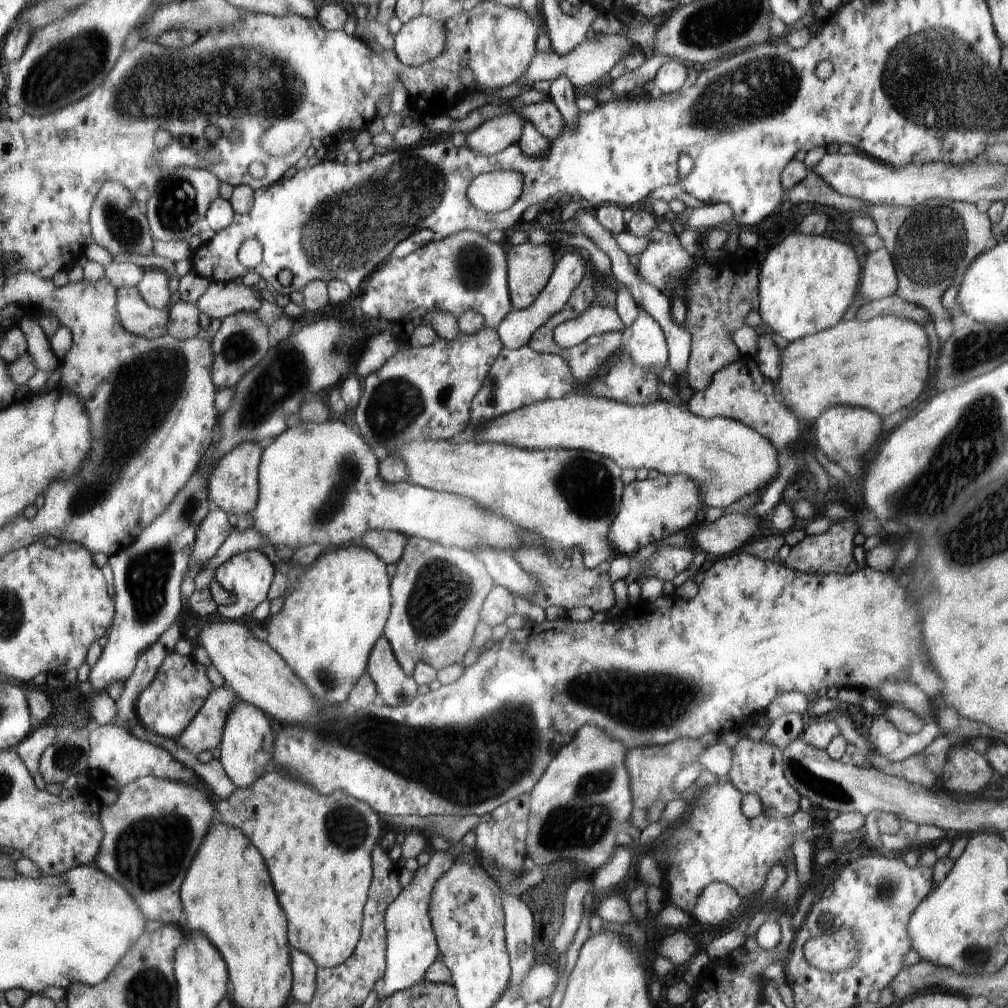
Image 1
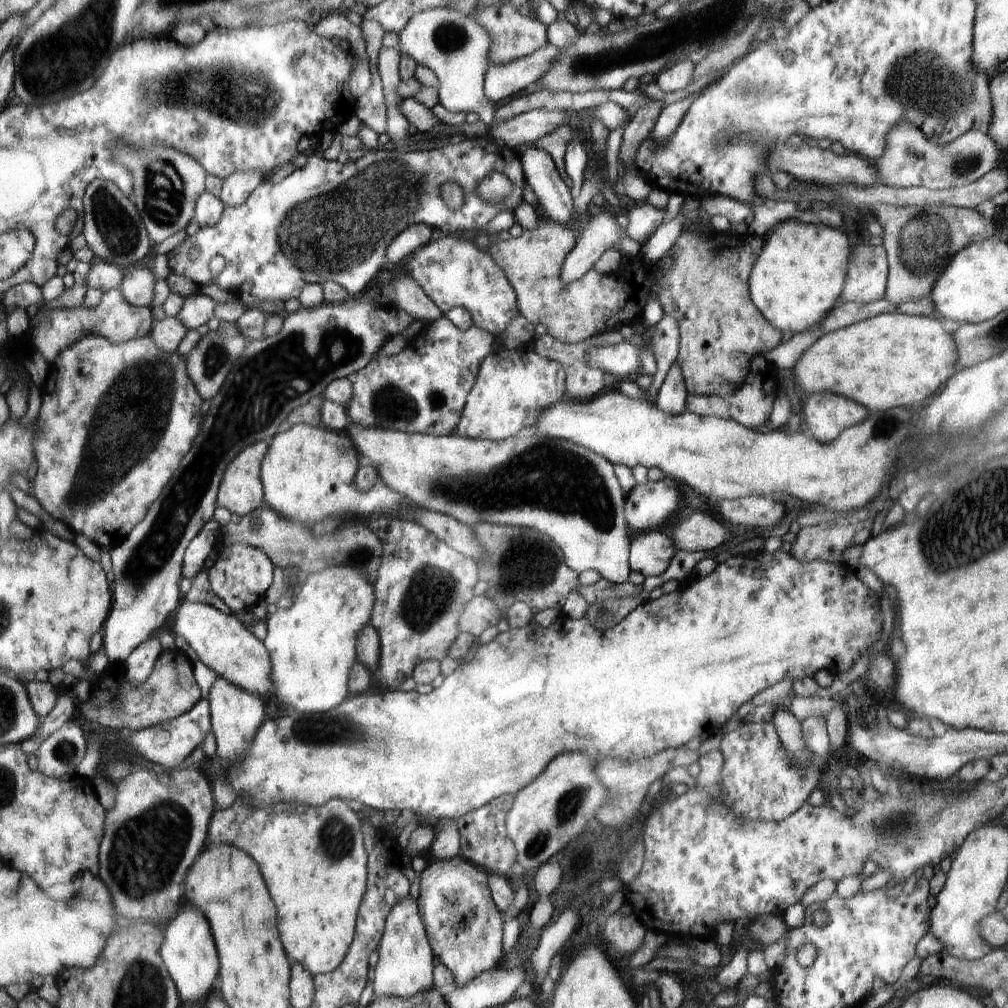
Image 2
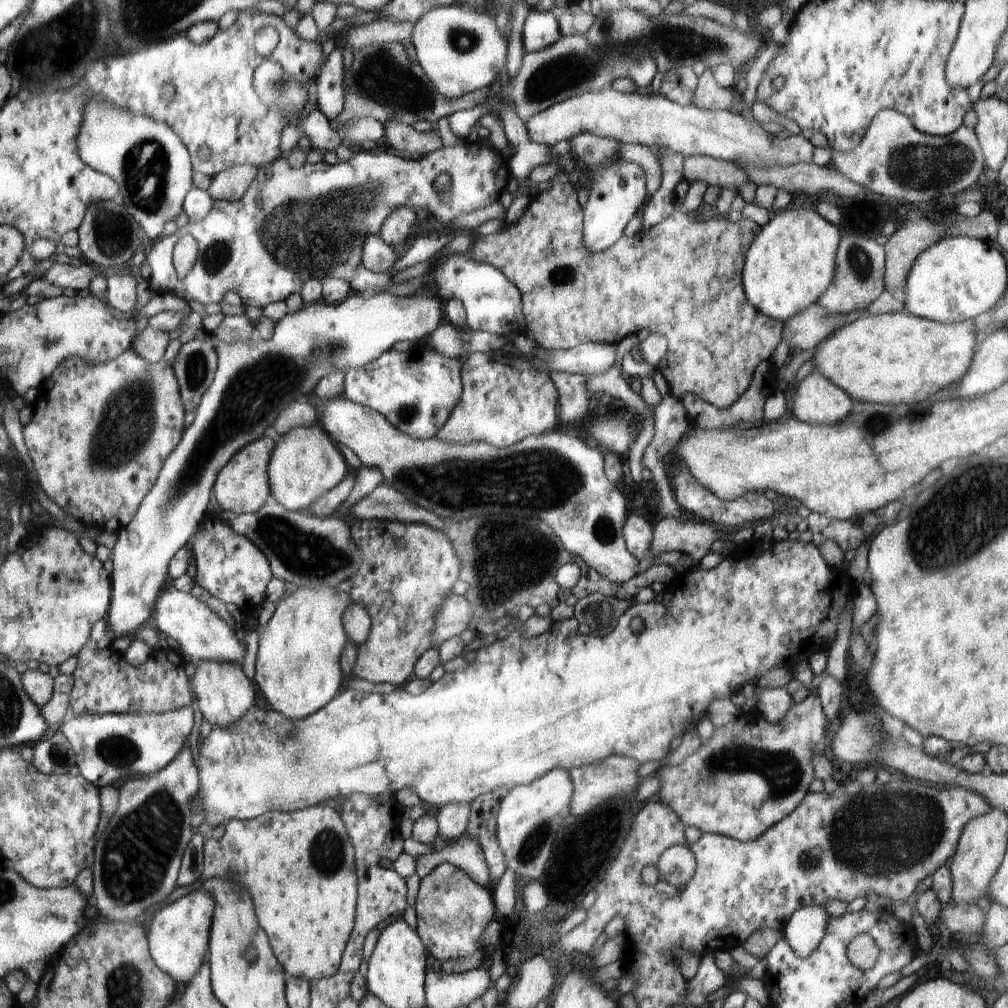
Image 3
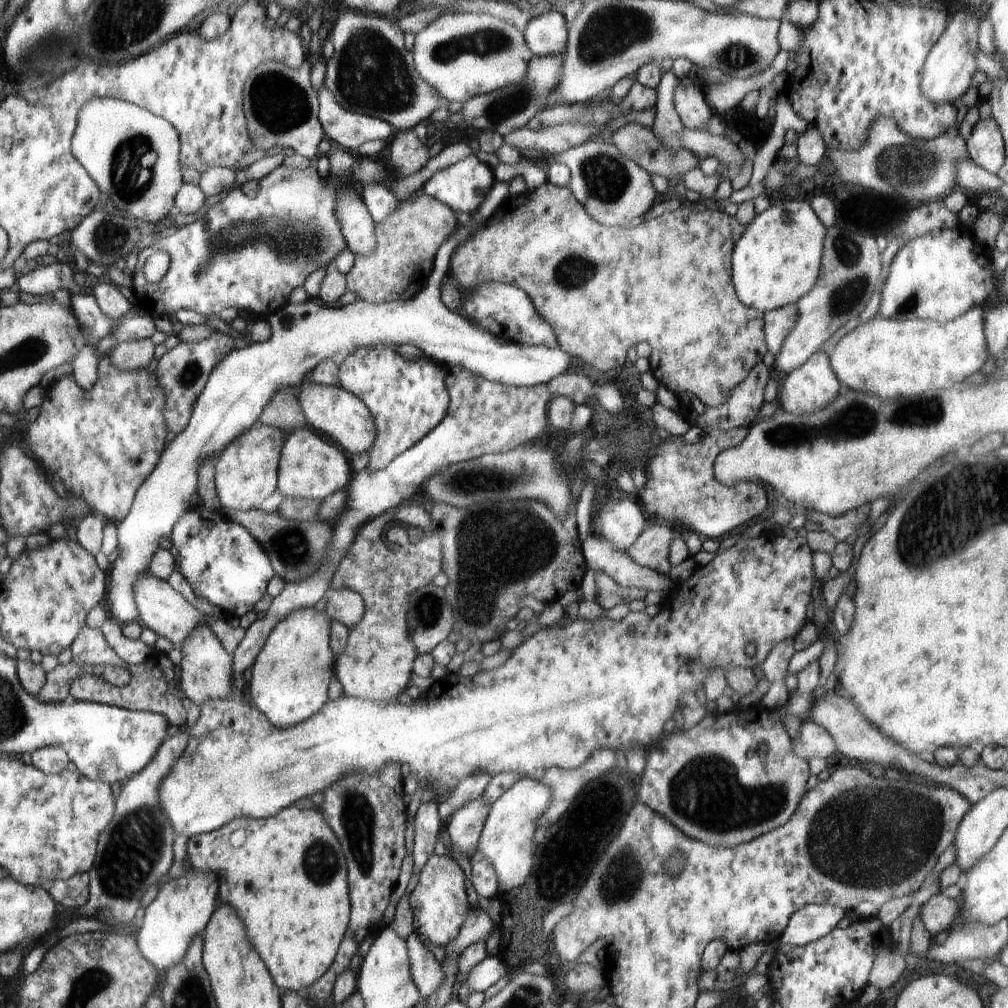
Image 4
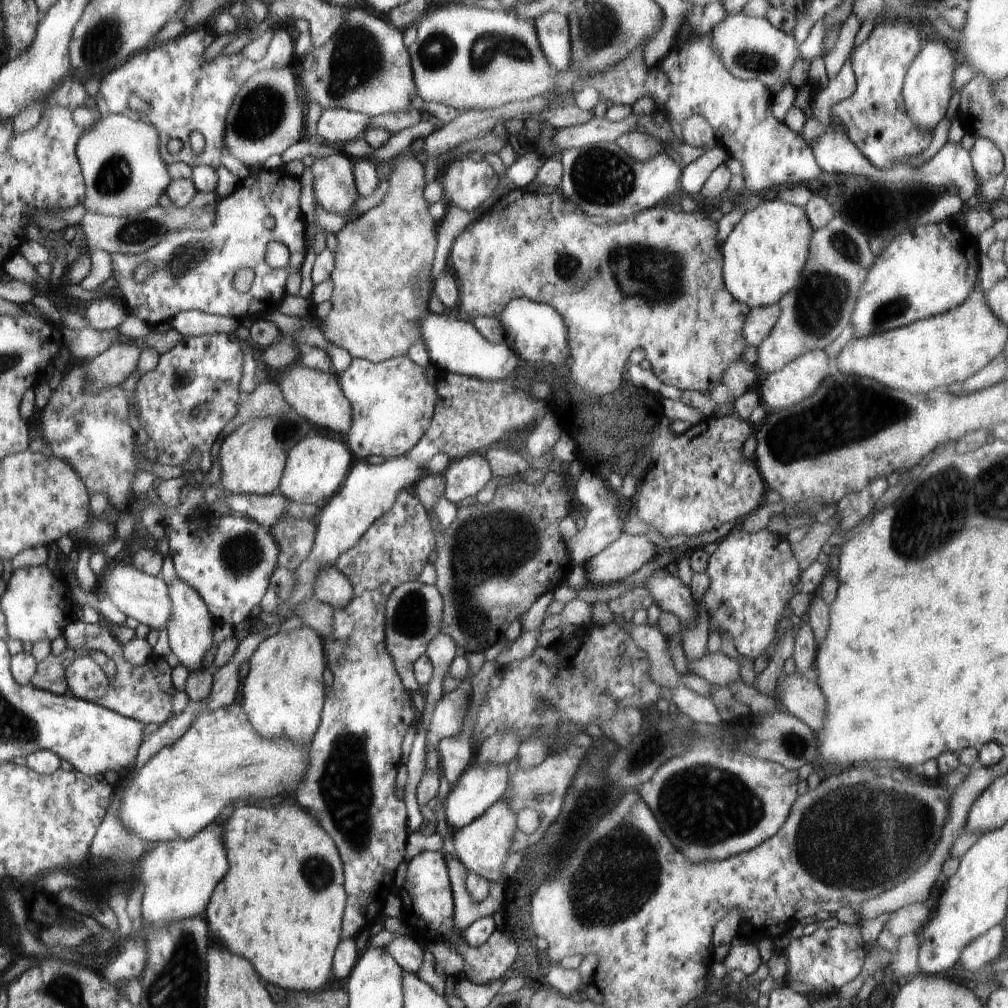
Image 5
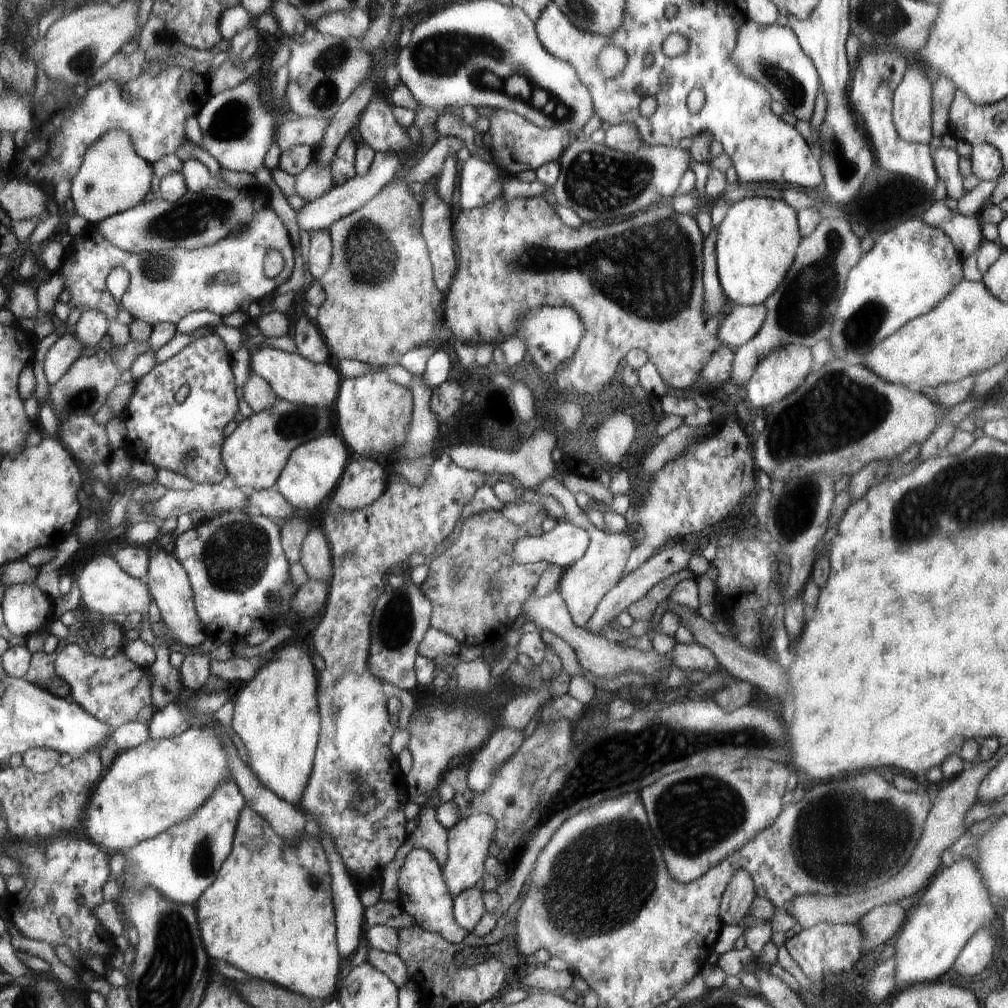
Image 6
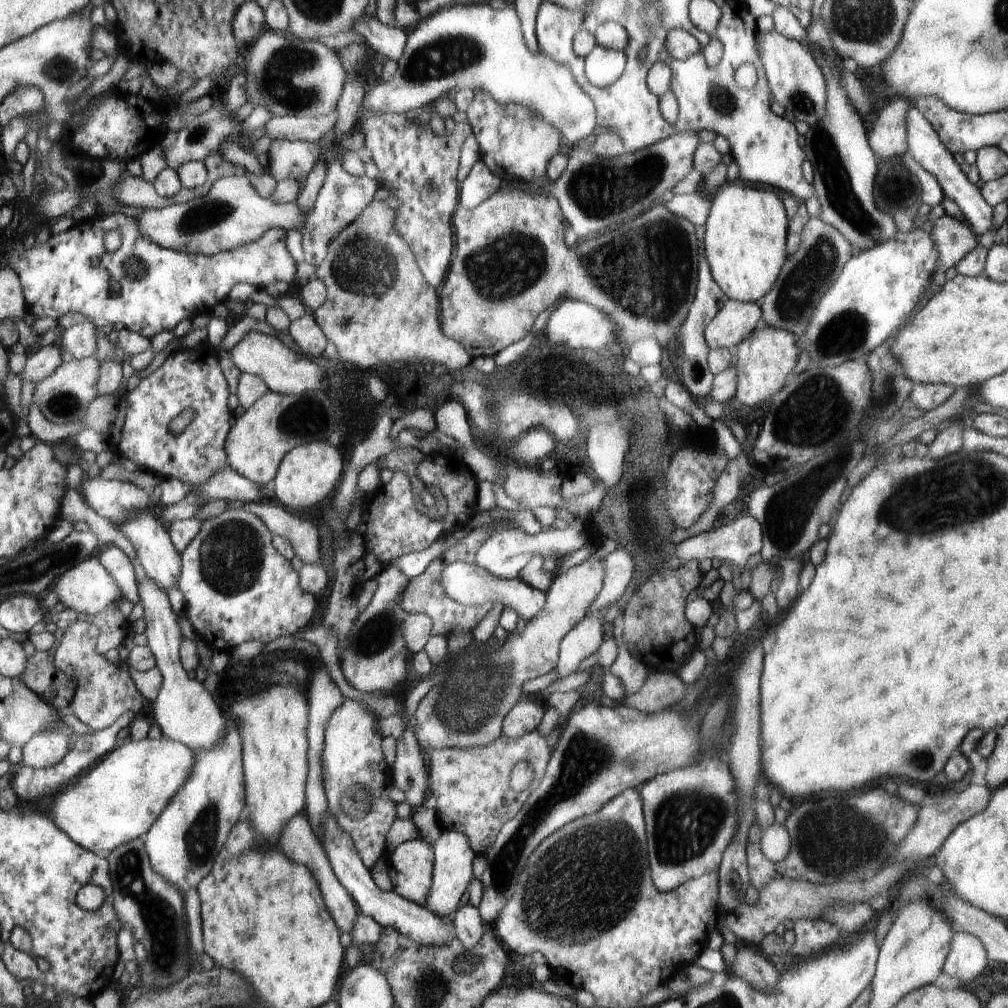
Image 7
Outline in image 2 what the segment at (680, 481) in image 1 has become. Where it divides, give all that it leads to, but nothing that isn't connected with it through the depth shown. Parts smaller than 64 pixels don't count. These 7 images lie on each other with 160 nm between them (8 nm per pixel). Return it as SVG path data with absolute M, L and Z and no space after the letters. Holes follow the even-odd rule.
M674 479L636 485L628 494L627 518L633 532L660 528L678 508L680 492Z

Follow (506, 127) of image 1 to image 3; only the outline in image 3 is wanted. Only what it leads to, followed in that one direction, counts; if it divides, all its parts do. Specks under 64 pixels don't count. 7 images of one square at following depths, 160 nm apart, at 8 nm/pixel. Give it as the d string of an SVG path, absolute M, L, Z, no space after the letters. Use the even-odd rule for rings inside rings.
M612 86L602 90L588 90L551 108L534 114L525 124L528 138L538 144L553 146L558 142L570 140L576 134L592 134L596 137L614 138L620 143L638 145L666 146L676 154L688 156L710 156L726 162L742 162L748 166L764 164L812 163L814 146L807 136L798 132L788 138L778 138L764 130L763 126L752 120L744 120L741 114L726 110L702 110L698 106L680 106L667 100L661 93L642 94L637 89L632 94L616 92Z

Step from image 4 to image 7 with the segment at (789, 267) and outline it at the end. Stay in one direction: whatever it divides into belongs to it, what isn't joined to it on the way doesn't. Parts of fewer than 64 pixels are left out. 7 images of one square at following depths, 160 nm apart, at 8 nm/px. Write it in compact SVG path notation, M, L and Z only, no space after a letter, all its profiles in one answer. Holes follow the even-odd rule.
M728 182L712 197L713 203L705 222L705 258L716 284L728 299L759 303L775 286L786 260L788 216L780 198L770 190L746 188L742 182Z

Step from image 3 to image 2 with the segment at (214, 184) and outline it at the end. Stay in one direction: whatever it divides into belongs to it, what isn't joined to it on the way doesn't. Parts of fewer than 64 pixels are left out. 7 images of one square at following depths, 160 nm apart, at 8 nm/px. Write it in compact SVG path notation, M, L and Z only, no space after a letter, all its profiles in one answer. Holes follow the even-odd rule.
M236 170L223 180L219 198L224 206L243 206L265 180L260 170Z

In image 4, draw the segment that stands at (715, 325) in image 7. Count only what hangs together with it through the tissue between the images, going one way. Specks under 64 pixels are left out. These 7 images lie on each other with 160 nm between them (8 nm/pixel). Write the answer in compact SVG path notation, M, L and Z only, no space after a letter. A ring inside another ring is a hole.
M795 304L782 306L780 309L766 310L763 320L766 324L767 352L776 355L782 348L784 336L790 334L790 330L796 326L798 310Z

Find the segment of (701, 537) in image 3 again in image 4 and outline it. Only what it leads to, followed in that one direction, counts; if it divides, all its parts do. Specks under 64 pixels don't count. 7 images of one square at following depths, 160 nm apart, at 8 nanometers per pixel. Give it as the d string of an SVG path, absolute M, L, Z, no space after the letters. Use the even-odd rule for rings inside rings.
M650 521L644 526L631 549L624 550L624 554L628 554L642 567L658 570L660 574L670 574L670 544L678 535L678 529L671 528L661 521Z

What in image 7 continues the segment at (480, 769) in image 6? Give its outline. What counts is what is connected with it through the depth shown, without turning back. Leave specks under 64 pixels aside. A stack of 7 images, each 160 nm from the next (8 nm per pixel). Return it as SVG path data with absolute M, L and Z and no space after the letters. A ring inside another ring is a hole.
M533 696L529 700L521 697L503 722L502 737L515 741L530 731L536 731L547 708L542 700Z

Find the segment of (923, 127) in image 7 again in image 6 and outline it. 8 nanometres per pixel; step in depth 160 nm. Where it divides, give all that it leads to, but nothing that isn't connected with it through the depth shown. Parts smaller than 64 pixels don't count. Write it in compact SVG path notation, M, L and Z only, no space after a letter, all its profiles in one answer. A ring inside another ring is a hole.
M940 146L937 150L932 151L937 176L944 180L948 198L954 198L954 200L958 200L962 195L966 194L962 190L964 179L958 171L958 157L956 149L947 149Z

